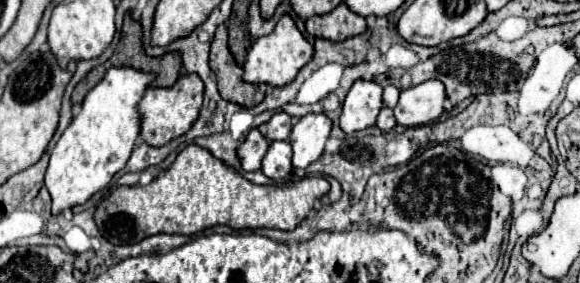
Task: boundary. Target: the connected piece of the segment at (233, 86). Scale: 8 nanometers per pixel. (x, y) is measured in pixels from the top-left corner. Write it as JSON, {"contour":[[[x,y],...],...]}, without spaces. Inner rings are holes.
{"contour":[[[219,25],[215,31],[215,39],[211,41],[211,55],[209,55],[211,71],[215,73],[217,87],[223,95],[223,99],[243,105],[243,107],[255,107],[263,101],[267,85],[251,85],[245,83],[243,69],[235,63],[233,55],[227,47],[227,29],[225,25]]]}

